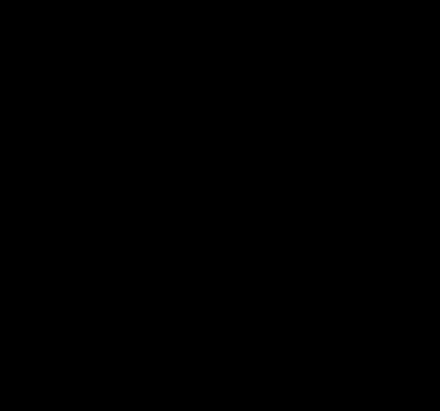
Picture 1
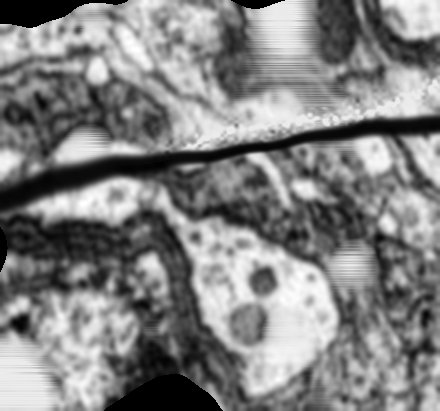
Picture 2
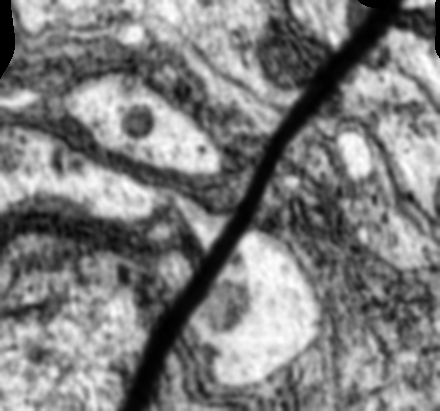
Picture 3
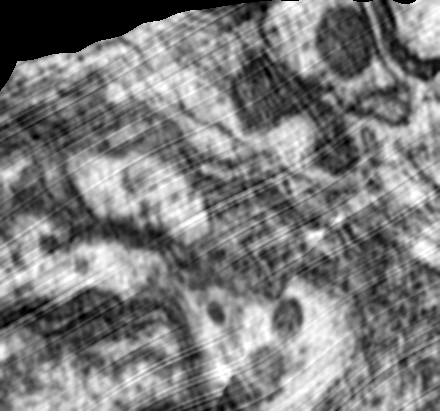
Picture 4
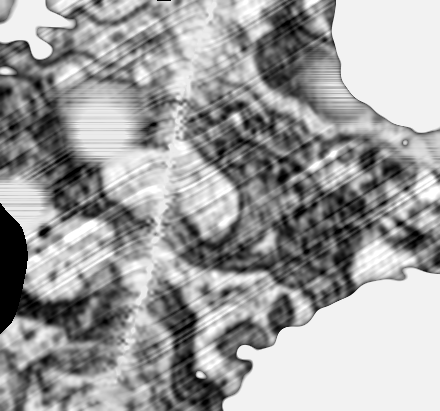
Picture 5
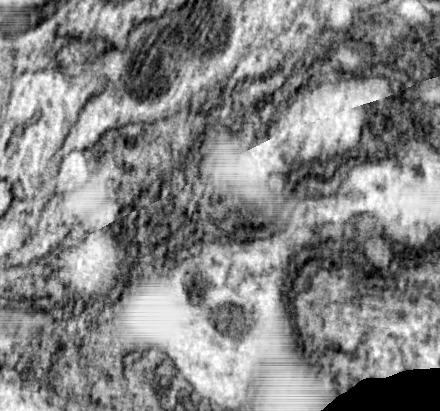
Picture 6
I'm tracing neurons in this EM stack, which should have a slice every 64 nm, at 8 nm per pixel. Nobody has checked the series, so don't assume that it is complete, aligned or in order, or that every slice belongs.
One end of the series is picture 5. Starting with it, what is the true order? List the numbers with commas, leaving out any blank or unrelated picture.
5, 6, 4, 2, 3

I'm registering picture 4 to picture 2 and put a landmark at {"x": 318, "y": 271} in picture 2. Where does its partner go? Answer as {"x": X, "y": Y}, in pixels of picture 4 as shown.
{"x": 346, "y": 296}

